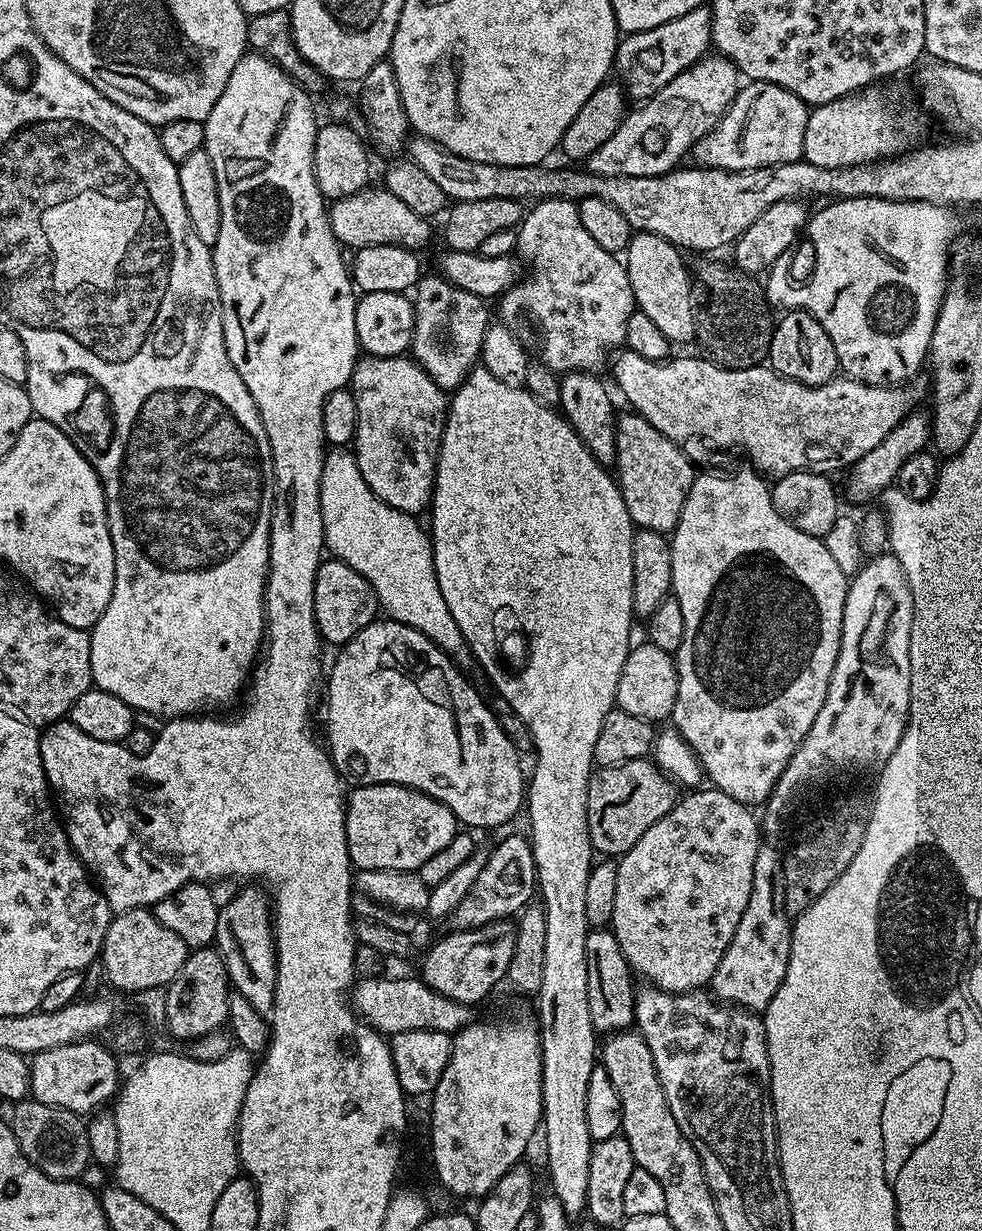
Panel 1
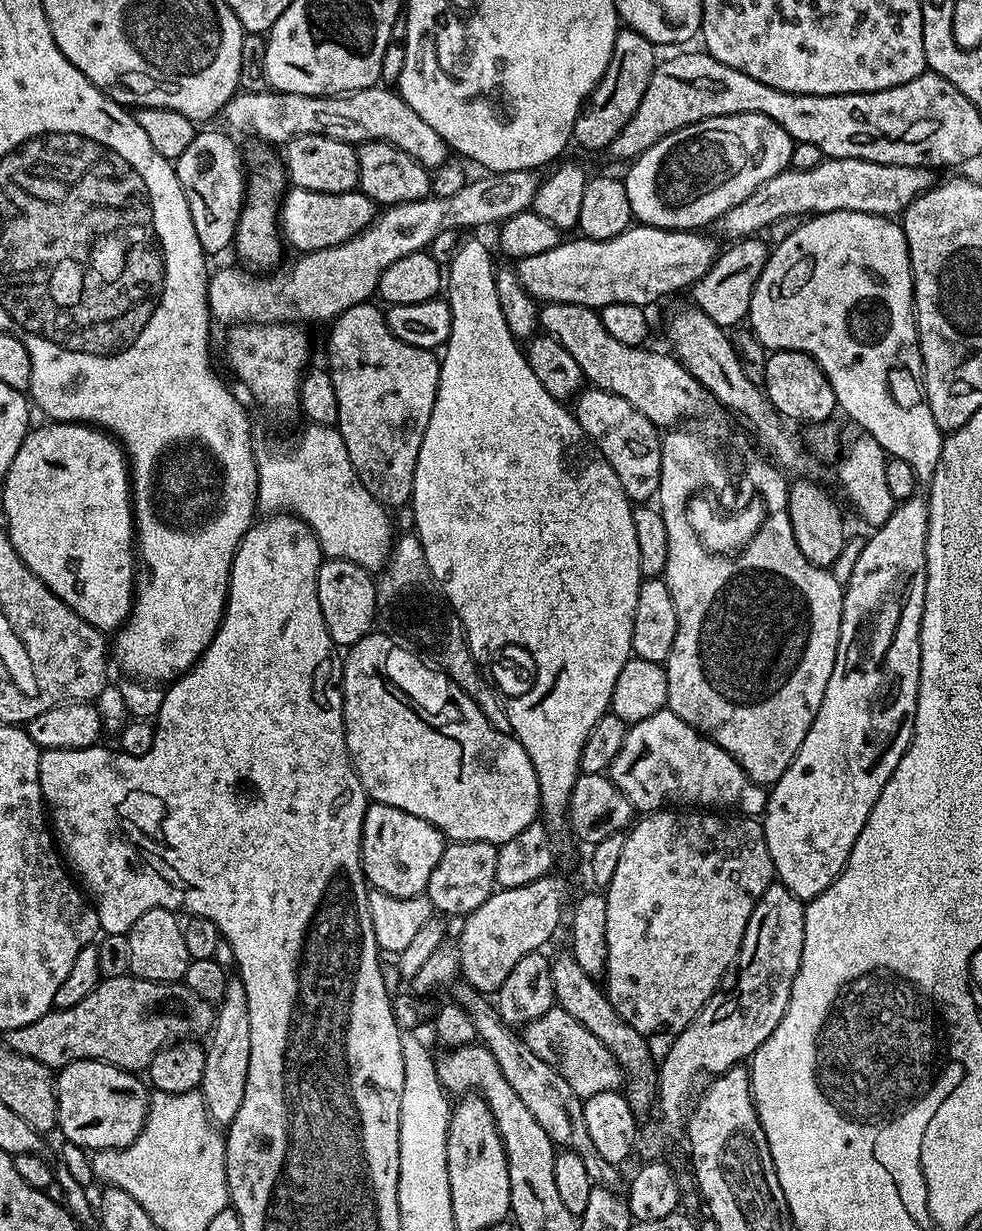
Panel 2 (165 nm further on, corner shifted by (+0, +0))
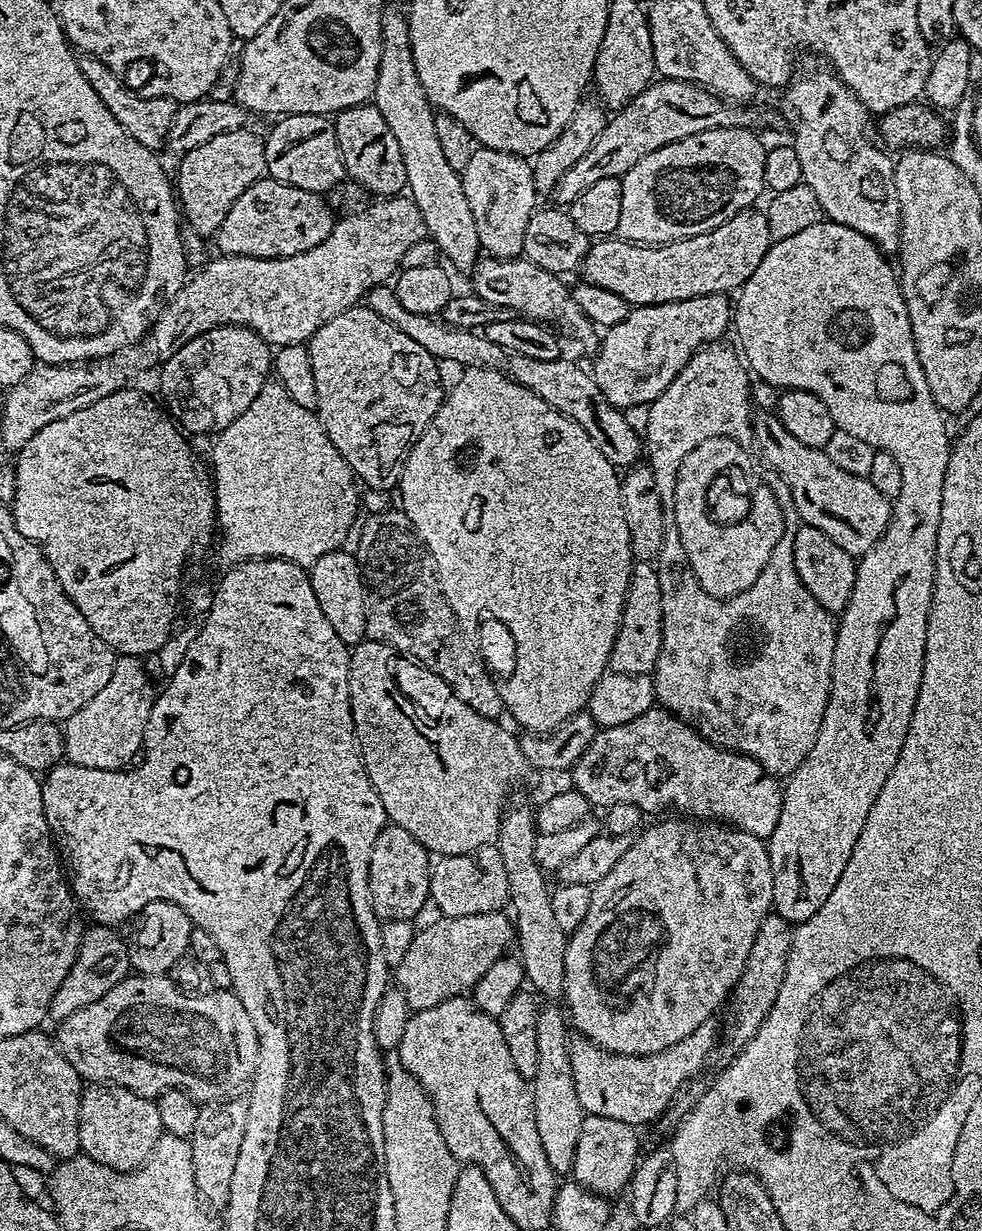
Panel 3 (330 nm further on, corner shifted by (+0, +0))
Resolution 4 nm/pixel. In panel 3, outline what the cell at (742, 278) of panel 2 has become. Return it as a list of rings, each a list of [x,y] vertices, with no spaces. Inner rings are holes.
[[[715,292],[714,294],[702,294],[698,298],[686,298],[685,300],[675,300],[674,302],[666,302],[665,304],[641,304],[633,307],[626,318],[622,318],[622,322],[618,322],[613,328],[607,329],[603,333],[604,341],[600,344],[600,349],[596,352],[596,361],[590,364],[590,375],[596,384],[602,390],[602,394],[606,394],[606,398],[616,408],[621,410],[629,410],[628,408],[636,408],[641,406],[647,406],[660,397],[666,390],[666,386],[670,386],[670,382],[674,382],[676,375],[682,370],[682,366],[686,366],[686,362],[690,362],[690,358],[695,352],[700,351],[701,348],[719,341],[720,336],[724,331],[729,331],[730,325],[734,320],[734,304],[733,301],[725,295],[723,292]]]

